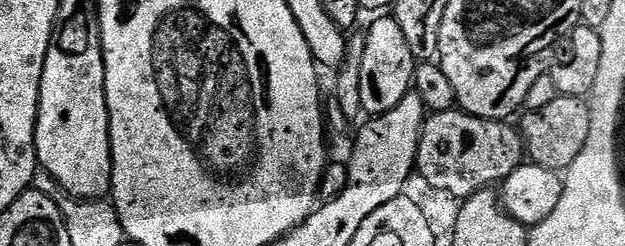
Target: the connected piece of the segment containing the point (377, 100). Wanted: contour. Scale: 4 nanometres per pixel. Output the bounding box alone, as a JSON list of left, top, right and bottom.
[359,16,415,116]

